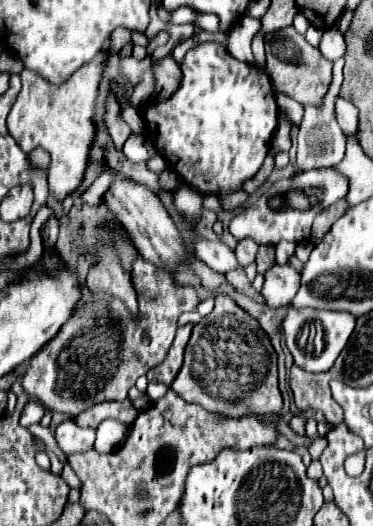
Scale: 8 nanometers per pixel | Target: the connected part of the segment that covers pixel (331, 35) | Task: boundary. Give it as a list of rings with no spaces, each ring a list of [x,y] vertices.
[[[330,29],[322,35],[322,41],[320,41],[318,49],[326,59],[336,61],[344,55],[344,37],[336,29]]]

